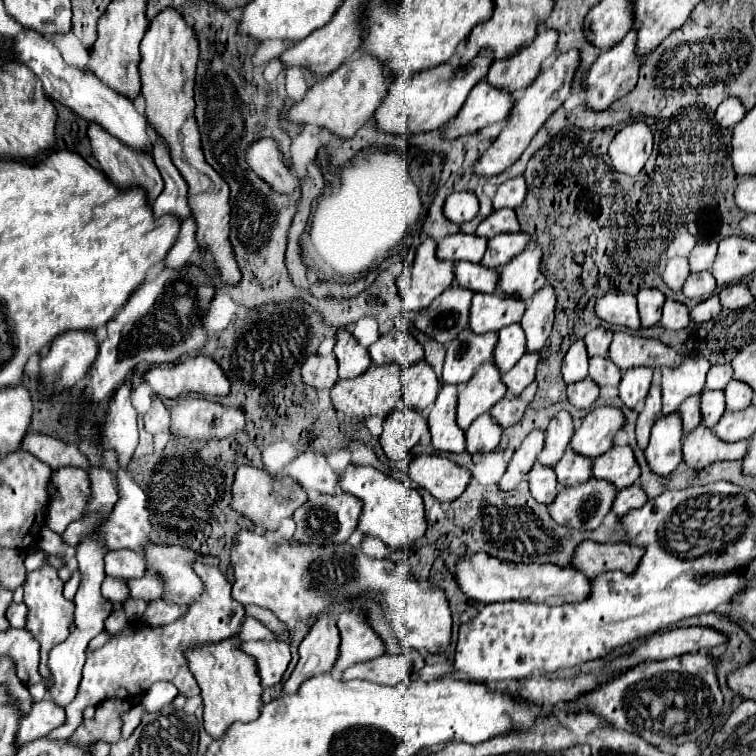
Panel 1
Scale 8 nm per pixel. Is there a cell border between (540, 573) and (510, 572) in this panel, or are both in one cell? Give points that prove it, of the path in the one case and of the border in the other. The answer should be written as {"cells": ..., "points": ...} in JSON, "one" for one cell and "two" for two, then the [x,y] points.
{"cells":"one","points":[[525,576]]}

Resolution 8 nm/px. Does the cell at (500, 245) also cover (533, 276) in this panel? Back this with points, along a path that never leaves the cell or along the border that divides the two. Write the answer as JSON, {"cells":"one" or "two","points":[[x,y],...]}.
{"cells":"two","points":[[500,269],[500,267],[510,262],[515,256],[521,254],[525,248],[534,244]]}

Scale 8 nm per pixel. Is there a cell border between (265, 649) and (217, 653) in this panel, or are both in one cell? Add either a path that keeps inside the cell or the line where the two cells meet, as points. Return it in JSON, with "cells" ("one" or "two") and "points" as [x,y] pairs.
{"cells":"two","points":[[239,642],[239,648],[245,654],[248,654],[249,656],[252,656],[254,658],[257,667],[257,674],[259,675],[261,686],[264,689]]}

